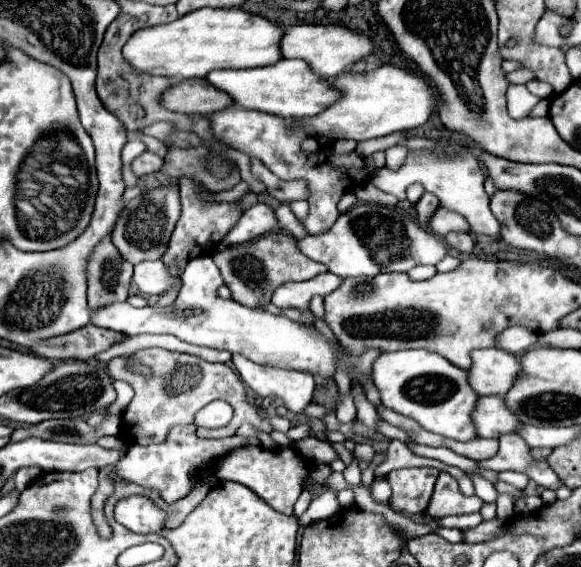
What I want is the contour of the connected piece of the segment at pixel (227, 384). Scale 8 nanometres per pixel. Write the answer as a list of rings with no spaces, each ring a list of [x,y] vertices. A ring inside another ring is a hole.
[[[159,347],[151,349],[141,349],[135,351],[133,355],[127,357],[115,357],[107,363],[109,375],[113,379],[123,379],[135,389],[135,397],[123,411],[123,433],[119,437],[131,445],[151,445],[151,443],[161,443],[173,425],[193,425],[195,413],[205,407],[207,403],[215,399],[223,399],[233,407],[233,419],[229,425],[213,431],[199,431],[199,437],[213,437],[213,439],[223,439],[223,437],[233,437],[237,429],[243,423],[253,425],[257,431],[271,435],[273,427],[259,417],[257,409],[247,403],[245,399],[245,387],[241,379],[235,375],[235,371],[225,365],[225,363],[207,363],[195,355],[189,353],[171,353]],[[131,363],[141,363],[151,369],[151,377],[143,377],[141,373],[135,373],[131,369]]]

